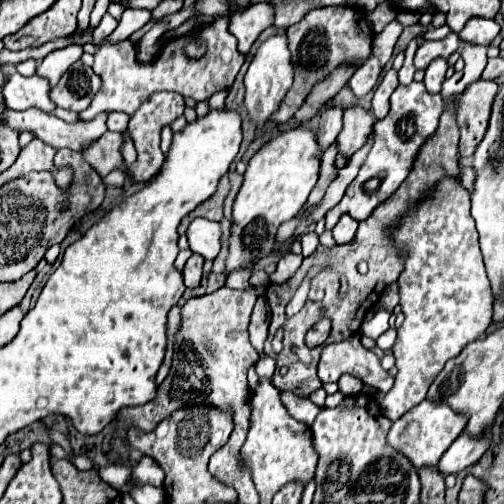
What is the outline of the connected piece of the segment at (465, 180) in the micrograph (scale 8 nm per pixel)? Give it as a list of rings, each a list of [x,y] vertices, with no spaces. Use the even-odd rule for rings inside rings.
[[[460,164],[460,174],[463,174],[461,175],[462,185],[468,190],[468,192],[470,192],[470,194],[472,194],[476,179],[474,169]]]

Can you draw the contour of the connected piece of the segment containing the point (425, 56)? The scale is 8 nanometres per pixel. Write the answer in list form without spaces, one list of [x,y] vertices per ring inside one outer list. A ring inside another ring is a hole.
[[[448,34],[442,40],[426,40],[414,56],[414,66],[416,68],[426,68],[434,58],[448,58],[452,52],[458,50],[460,38],[458,34]]]

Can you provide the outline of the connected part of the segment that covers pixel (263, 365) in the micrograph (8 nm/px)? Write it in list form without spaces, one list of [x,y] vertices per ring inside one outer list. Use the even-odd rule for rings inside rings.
[[[264,356],[264,358],[258,360],[258,364],[256,364],[258,376],[260,376],[260,378],[266,378],[266,380],[272,378],[272,368],[274,368],[274,360],[272,360],[270,356]]]

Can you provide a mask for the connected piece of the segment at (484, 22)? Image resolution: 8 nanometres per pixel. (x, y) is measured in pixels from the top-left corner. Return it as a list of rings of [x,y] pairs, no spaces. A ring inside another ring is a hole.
[[[476,16],[474,20],[466,22],[466,26],[460,32],[460,38],[466,42],[472,42],[472,44],[488,46],[498,34],[500,34],[500,26],[496,20]]]

